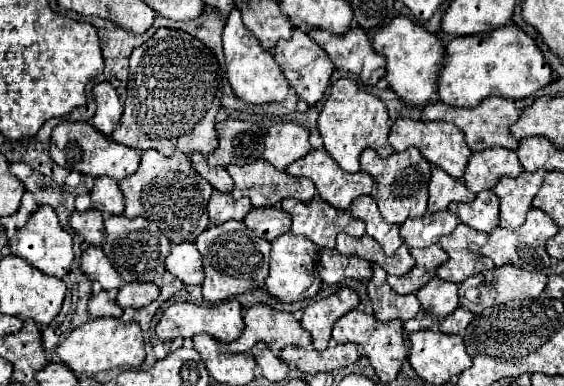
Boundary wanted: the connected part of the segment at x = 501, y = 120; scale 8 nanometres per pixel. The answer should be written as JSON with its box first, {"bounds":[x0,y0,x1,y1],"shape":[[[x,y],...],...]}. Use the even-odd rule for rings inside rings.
{"bounds":[421,96,521,152],"shape":[[[489,96],[475,108],[453,108],[443,102],[435,102],[435,104],[423,106],[423,110],[421,110],[423,120],[443,120],[443,122],[449,122],[449,124],[455,124],[457,128],[461,128],[465,134],[465,142],[473,152],[487,150],[487,148],[515,150],[519,144],[509,134],[509,126],[519,118],[519,114],[521,114],[521,110],[517,108],[517,104],[513,100],[507,100],[501,96]]]}

